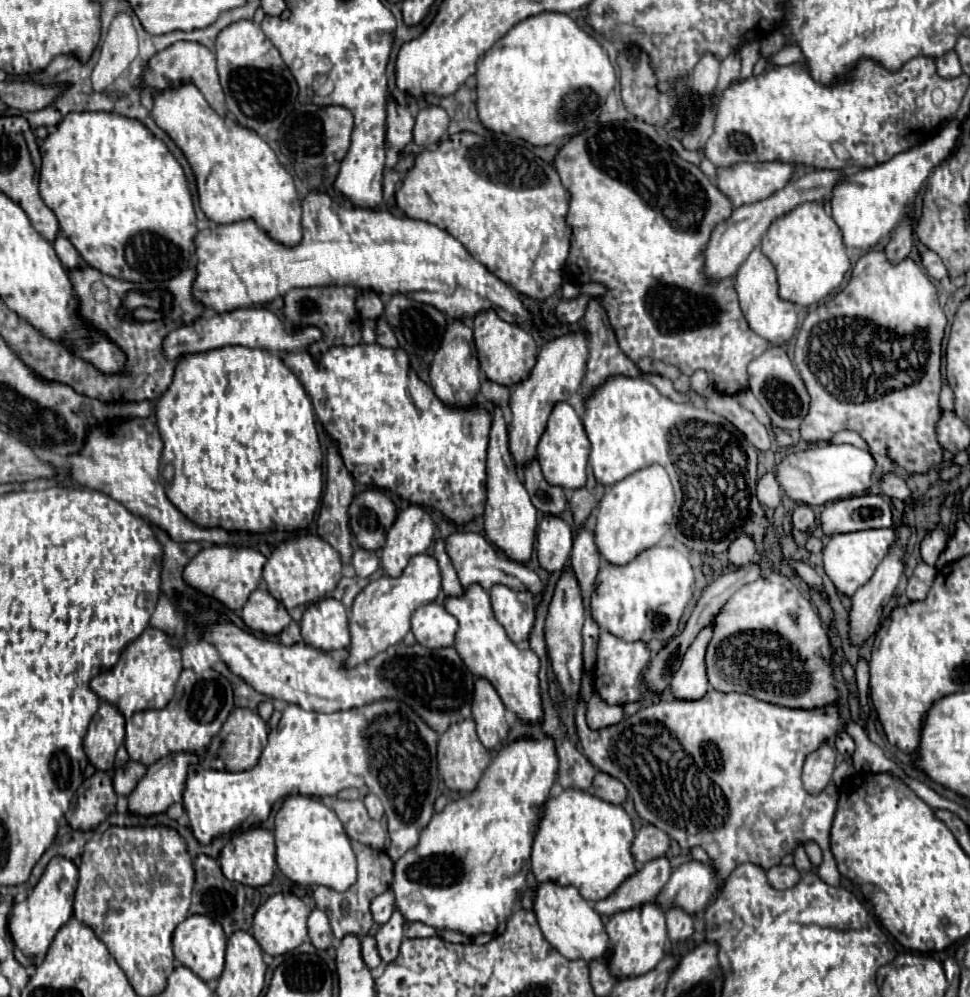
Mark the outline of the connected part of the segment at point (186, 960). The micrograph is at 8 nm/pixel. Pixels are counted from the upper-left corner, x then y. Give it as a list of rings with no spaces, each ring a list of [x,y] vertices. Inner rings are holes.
[[[189,915],[183,923],[177,925],[173,933],[175,959],[181,965],[189,967],[203,981],[211,981],[221,975],[225,963],[225,945],[227,945],[227,935],[223,933],[223,927],[213,919],[207,919],[207,915]]]

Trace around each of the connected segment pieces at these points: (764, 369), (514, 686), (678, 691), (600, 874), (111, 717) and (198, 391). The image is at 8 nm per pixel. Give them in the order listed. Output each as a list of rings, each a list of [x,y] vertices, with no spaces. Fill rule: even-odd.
[[[769,347],[763,355],[749,363],[749,389],[759,399],[771,421],[781,429],[797,431],[809,413],[809,393],[805,383],[781,347]]]
[[[481,587],[465,589],[463,597],[447,597],[447,611],[457,617],[459,631],[455,637],[455,649],[459,651],[463,663],[471,667],[477,679],[487,679],[499,693],[503,705],[517,715],[527,725],[539,725],[543,721],[543,703],[539,693],[539,659],[531,649],[523,649],[507,637],[501,623],[491,611],[489,593]]]
[[[715,619],[699,631],[695,641],[689,645],[679,671],[673,675],[671,689],[677,699],[701,699],[709,691],[705,651],[715,631]]]
[[[565,789],[559,797],[551,797],[543,807],[543,819],[533,841],[531,869],[539,883],[553,881],[557,885],[573,885],[583,899],[601,901],[619,889],[637,867],[631,853],[633,825],[625,809],[607,803],[579,789]]]
[[[101,703],[93,715],[87,735],[83,737],[83,749],[89,763],[99,771],[113,771],[115,753],[125,739],[125,719],[109,703]]]
[[[221,347],[197,355],[185,355],[177,369],[171,387],[161,395],[157,403],[157,427],[161,433],[161,439],[165,443],[161,461],[163,465],[173,465],[175,477],[171,485],[167,485],[165,493],[169,501],[195,525],[203,529],[215,529],[221,527],[229,533],[269,533],[269,531],[299,531],[307,529],[313,523],[313,515],[319,507],[321,501],[321,491],[323,491],[323,453],[315,429],[315,413],[311,399],[301,381],[295,379],[295,373],[291,373],[285,363],[271,353],[262,349],[247,349],[247,347]]]

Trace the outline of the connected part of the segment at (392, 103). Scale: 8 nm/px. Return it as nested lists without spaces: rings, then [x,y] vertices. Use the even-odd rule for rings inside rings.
[[[393,97],[387,99],[387,145],[401,153],[401,149],[413,141],[413,115],[405,105],[399,105]]]

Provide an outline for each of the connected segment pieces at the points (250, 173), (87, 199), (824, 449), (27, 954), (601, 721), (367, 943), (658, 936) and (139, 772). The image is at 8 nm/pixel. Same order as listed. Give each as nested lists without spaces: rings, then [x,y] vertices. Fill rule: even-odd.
[[[181,85],[175,89],[167,89],[163,93],[157,93],[153,97],[153,119],[155,123],[175,141],[175,145],[183,151],[185,159],[189,161],[195,181],[197,181],[197,195],[199,195],[199,207],[217,225],[237,223],[243,219],[253,219],[259,229],[263,229],[273,241],[295,247],[301,241],[301,201],[297,197],[297,189],[293,185],[291,175],[285,171],[285,167],[277,161],[277,155],[273,149],[263,141],[263,137],[255,135],[255,131],[247,131],[245,127],[239,127],[233,119],[219,117],[201,91],[195,85]]]
[[[69,113],[39,147],[39,191],[81,259],[125,281],[167,281],[191,265],[195,211],[183,167],[145,125],[115,113]]]
[[[817,445],[809,447],[807,451],[789,455],[777,467],[777,473],[781,487],[791,499],[815,507],[825,505],[827,501],[831,503],[869,493],[877,479],[877,463],[867,449],[859,449],[855,445]]]
[[[53,857],[41,877],[41,881],[37,883],[37,887],[31,891],[31,895],[23,901],[23,903],[17,903],[11,911],[11,917],[9,917],[9,931],[11,931],[11,937],[13,937],[13,943],[15,943],[15,959],[23,965],[23,967],[29,967],[29,965],[39,965],[43,959],[45,959],[45,953],[53,941],[53,937],[57,935],[57,931],[71,919],[73,915],[73,893],[75,893],[75,883],[77,883],[77,867],[73,861],[65,859],[65,857]]]
[[[593,693],[587,703],[587,725],[591,729],[603,729],[615,725],[623,719],[623,715],[625,711],[621,705],[609,705],[597,693]]]
[[[365,935],[361,939],[361,955],[363,955],[363,961],[369,969],[377,967],[381,963],[379,959],[379,953],[377,953],[377,945],[375,945],[375,939],[371,935]]]
[[[647,903],[643,907],[617,913],[607,923],[609,935],[609,957],[607,965],[613,977],[639,977],[647,971],[655,969],[659,961],[665,957],[667,947],[667,925],[665,925],[665,911],[657,903]]]
[[[127,761],[123,767],[113,773],[113,789],[117,795],[129,795],[135,789],[135,783],[145,775],[147,767],[135,761]]]

